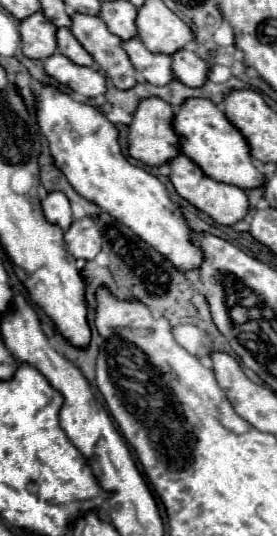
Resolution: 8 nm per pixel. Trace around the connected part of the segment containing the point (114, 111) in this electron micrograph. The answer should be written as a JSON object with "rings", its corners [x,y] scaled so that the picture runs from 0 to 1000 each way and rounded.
{"rings":[[[408,198],[401,205],[386,205],[386,220],[408,228],[408,231],[466,231],[480,224],[480,216],[422,198]]]}

